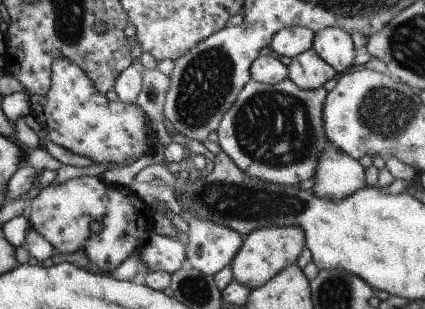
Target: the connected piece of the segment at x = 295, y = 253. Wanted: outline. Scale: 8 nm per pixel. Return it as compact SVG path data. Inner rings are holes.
M269 225L256 228L243 237L242 245L230 262L232 278L253 290L286 266L295 264L303 246L305 246L304 234L297 225Z

